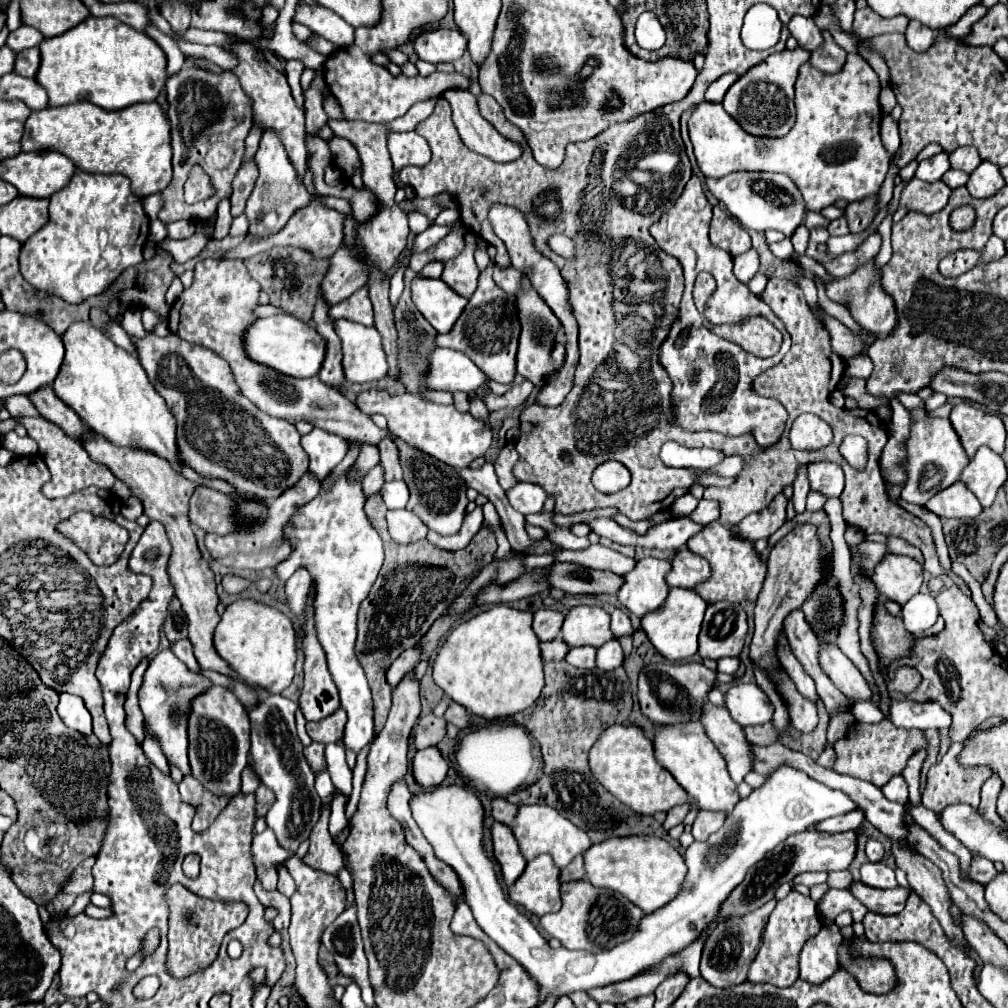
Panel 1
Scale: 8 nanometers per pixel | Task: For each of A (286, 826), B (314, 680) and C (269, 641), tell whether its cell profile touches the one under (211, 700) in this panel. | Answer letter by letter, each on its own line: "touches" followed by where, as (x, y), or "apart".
A: touches (249, 734)
B: apart
C: apart

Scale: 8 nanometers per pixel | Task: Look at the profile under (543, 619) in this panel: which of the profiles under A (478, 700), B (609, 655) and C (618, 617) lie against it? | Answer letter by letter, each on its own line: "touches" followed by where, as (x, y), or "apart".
A: touches (533, 629)
B: apart
C: apart

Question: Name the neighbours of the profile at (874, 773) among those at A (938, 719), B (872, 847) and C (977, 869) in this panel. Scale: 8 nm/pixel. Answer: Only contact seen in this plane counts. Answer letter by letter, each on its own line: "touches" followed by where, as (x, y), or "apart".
A: touches (905, 727)
B: apart
C: apart

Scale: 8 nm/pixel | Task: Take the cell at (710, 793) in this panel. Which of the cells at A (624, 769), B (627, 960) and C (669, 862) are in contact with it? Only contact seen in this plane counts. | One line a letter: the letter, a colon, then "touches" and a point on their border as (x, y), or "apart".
A: touches (669, 771)
B: touches (734, 807)
C: apart

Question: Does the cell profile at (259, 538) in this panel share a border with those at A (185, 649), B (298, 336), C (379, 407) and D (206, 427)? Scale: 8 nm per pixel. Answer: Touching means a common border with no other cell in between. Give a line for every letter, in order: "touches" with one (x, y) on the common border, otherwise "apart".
A: apart
B: apart
C: apart
D: touches (290, 487)

